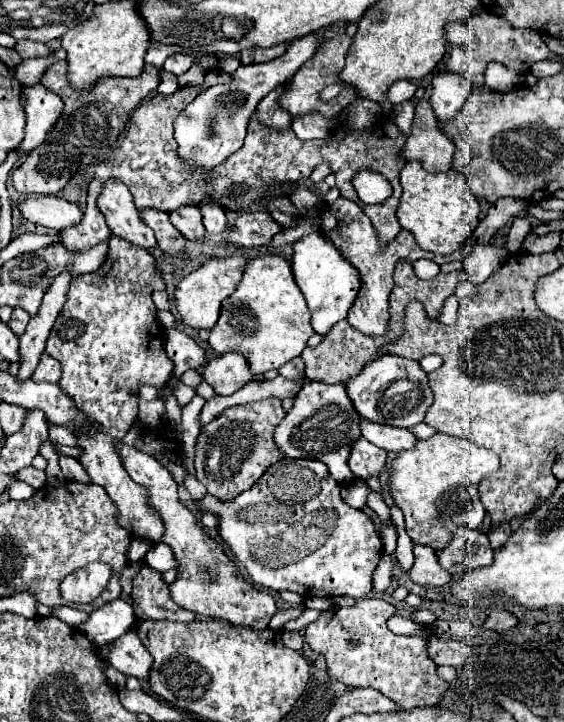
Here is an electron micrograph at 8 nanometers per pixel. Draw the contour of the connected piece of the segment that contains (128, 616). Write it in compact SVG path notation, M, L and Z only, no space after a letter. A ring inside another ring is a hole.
M117 598L115 602L109 602L107 606L97 608L89 616L89 620L79 626L79 630L83 630L83 634L87 634L91 642L95 642L97 646L103 646L123 636L133 622L135 622L133 606Z

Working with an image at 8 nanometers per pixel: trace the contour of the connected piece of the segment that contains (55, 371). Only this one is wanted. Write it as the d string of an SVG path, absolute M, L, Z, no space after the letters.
M43 354L39 360L39 366L34 370L31 379L34 382L59 382L61 378L61 366L55 358Z

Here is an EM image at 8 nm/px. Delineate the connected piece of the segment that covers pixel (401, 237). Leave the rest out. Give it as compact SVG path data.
M337 198L331 204L325 202L319 208L319 220L323 220L323 234L333 242L333 246L343 254L343 258L347 258L347 262L351 262L361 274L361 288L359 288L359 294L357 294L351 310L347 312L347 322L353 328L367 334L367 336L381 336L381 334L387 332L387 320L389 320L387 298L389 298L389 292L391 292L393 270L395 270L395 264L399 260L405 260L405 262L411 264L419 258L427 258L427 260L433 260L437 264L443 264L443 262L467 258L465 246L461 246L459 250L455 250L449 256L435 256L431 252L425 252L417 246L413 234L407 232L407 230L401 230L391 244L381 246L377 242L377 230L373 228L371 220L363 214L363 210L355 202L345 200L345 198Z

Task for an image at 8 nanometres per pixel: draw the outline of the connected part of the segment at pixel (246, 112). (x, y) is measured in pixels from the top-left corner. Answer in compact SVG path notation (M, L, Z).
M313 34L293 40L287 44L287 52L281 58L275 58L271 62L263 64L251 64L251 66L239 66L231 74L229 84L217 84L207 88L203 94L199 94L177 118L175 118L175 142L179 158L187 160L187 166L197 166L203 172L211 172L215 166L219 166L227 156L231 156L235 150L243 146L243 138L247 134L247 124L251 114L255 112L255 106L261 98L265 98L273 88L281 86L299 70L299 66L311 58L317 50L317 38Z

